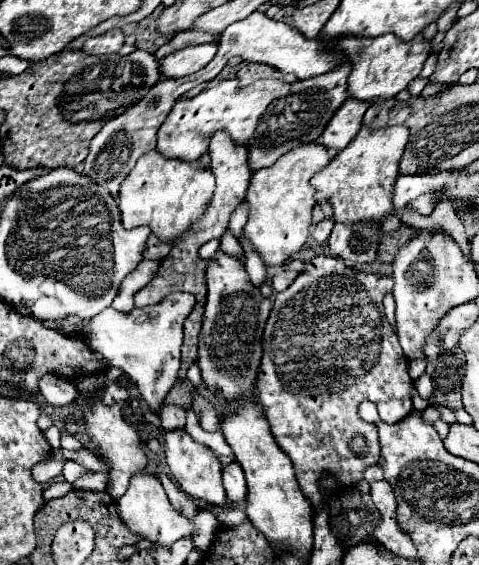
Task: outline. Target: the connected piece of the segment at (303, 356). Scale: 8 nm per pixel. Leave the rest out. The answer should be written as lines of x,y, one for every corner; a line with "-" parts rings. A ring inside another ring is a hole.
318,255
308,261
306,269
296,277
296,281
274,299
272,313
262,337
264,357
256,379
258,401
264,409
264,417
270,423
270,431
278,447
290,457
294,465
302,493
316,509
324,507
330,499
330,493
322,487
324,475
330,475
338,487
352,487
362,479
366,467
378,465
380,461
378,427
358,417
358,405
366,399
372,401
378,407
380,419
390,425
400,423
414,411
414,383
408,375
408,359
404,357
398,337
390,327
382,307
382,297
392,291
392,285
392,277
352,271
336,257
-
354,433
366,435
370,445
370,453
366,457
356,457
348,449
348,441

